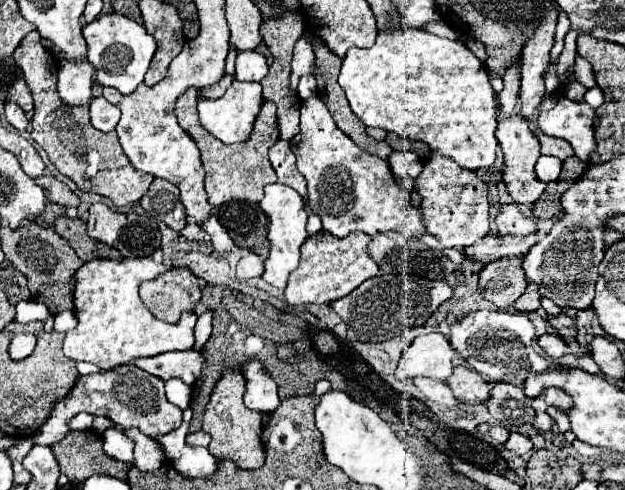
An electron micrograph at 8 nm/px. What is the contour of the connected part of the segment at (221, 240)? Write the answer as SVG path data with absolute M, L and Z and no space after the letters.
M214 217L212 221L206 223L206 227L202 227L204 231L208 231L208 235L212 237L212 245L216 251L220 253L228 253L232 249L236 249L236 243L230 239L230 235L226 233L226 229L218 223L218 219Z

